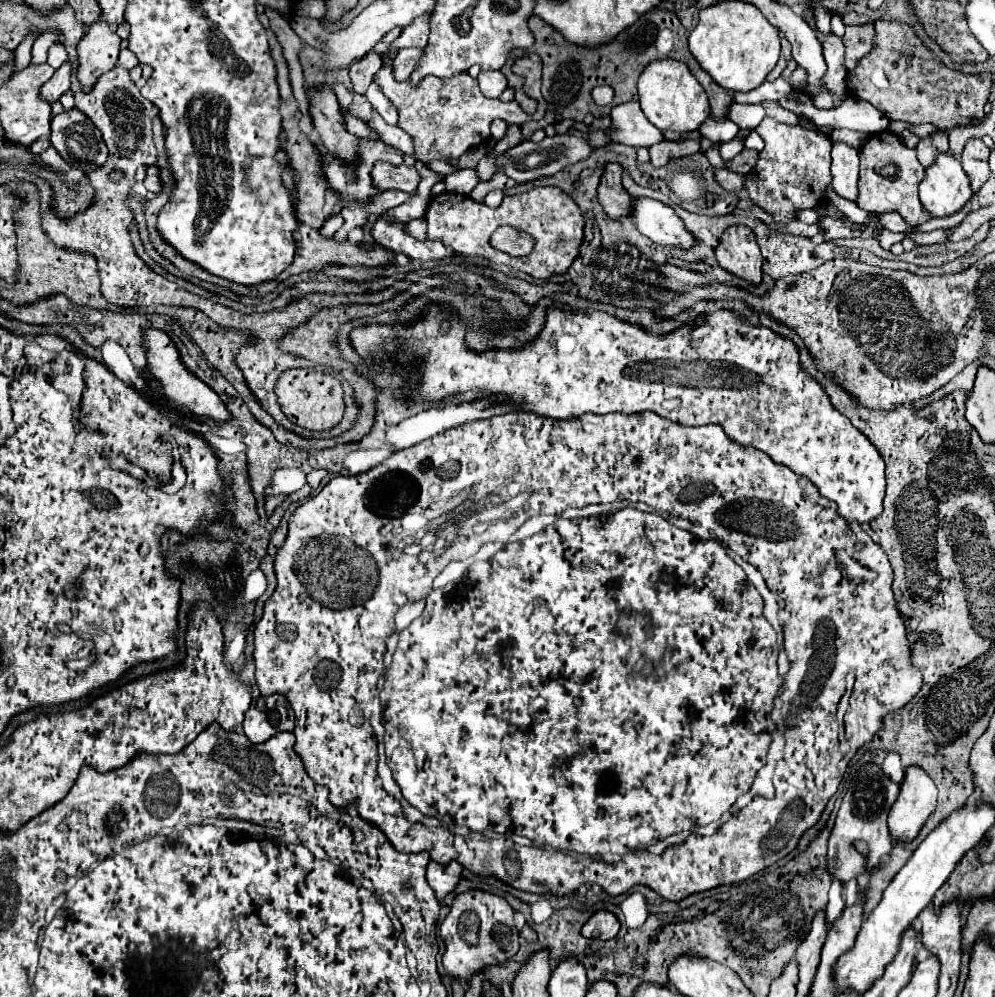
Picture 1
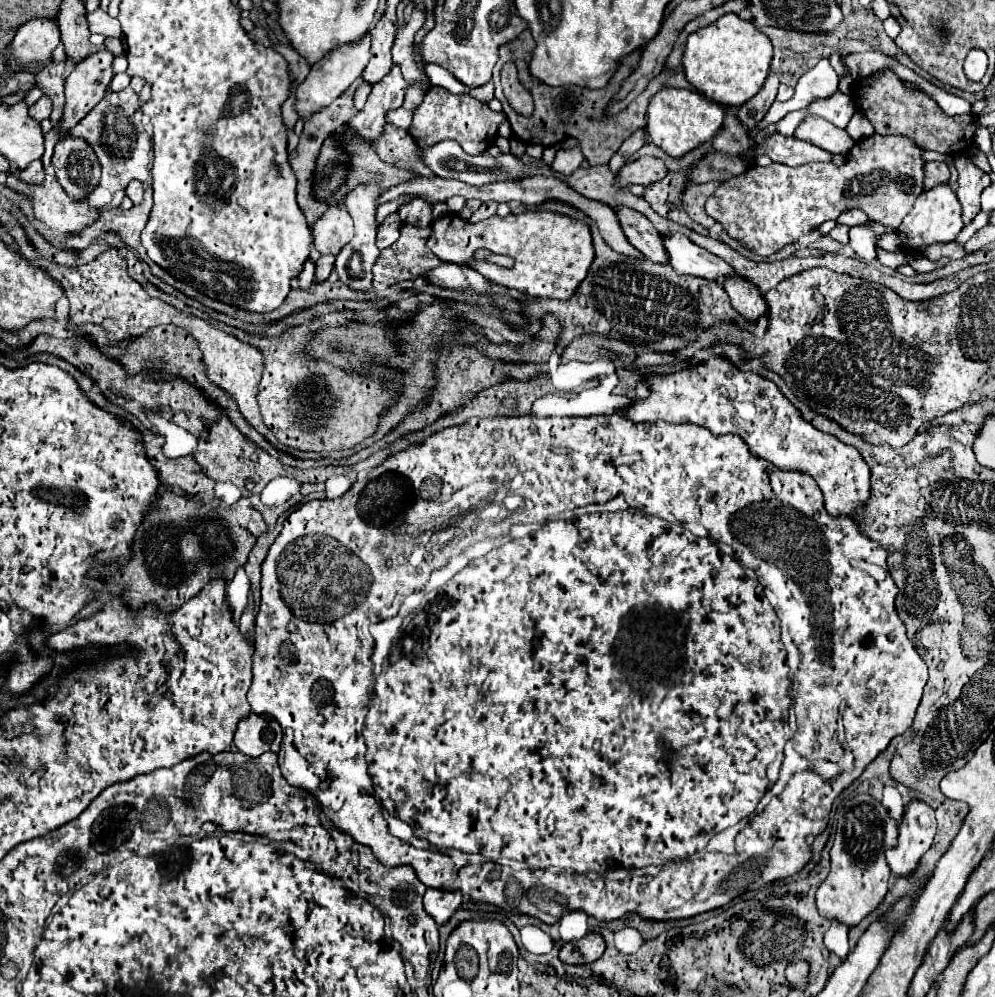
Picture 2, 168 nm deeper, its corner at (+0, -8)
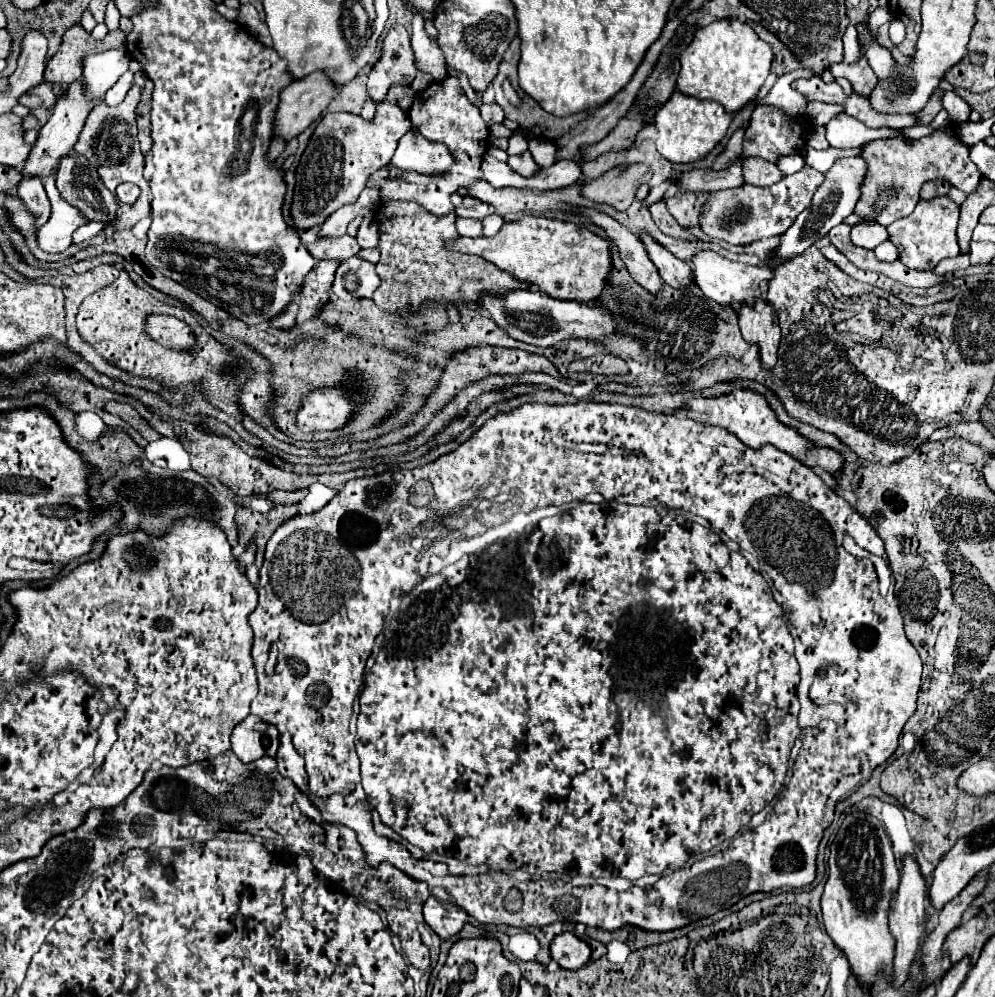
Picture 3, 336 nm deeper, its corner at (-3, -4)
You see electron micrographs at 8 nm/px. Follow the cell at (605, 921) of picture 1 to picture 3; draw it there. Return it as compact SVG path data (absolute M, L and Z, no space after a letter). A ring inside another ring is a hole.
M563 932L555 936L549 950L551 950L551 958L565 970L583 968L591 956L591 948L571 932Z

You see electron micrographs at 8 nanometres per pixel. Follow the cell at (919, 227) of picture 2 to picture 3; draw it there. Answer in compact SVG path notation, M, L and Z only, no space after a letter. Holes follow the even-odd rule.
M937 196L935 200L921 200L913 214L901 220L895 220L887 226L889 242L897 246L899 260L911 270L933 270L941 260L953 258L959 254L957 244L957 220L959 220L959 206L947 198Z

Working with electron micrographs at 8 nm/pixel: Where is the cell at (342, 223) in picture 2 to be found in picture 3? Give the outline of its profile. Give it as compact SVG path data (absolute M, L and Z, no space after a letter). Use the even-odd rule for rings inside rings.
M345 234L341 238L319 238L311 246L307 246L307 250L315 260L347 260L359 252L359 244L355 238Z

